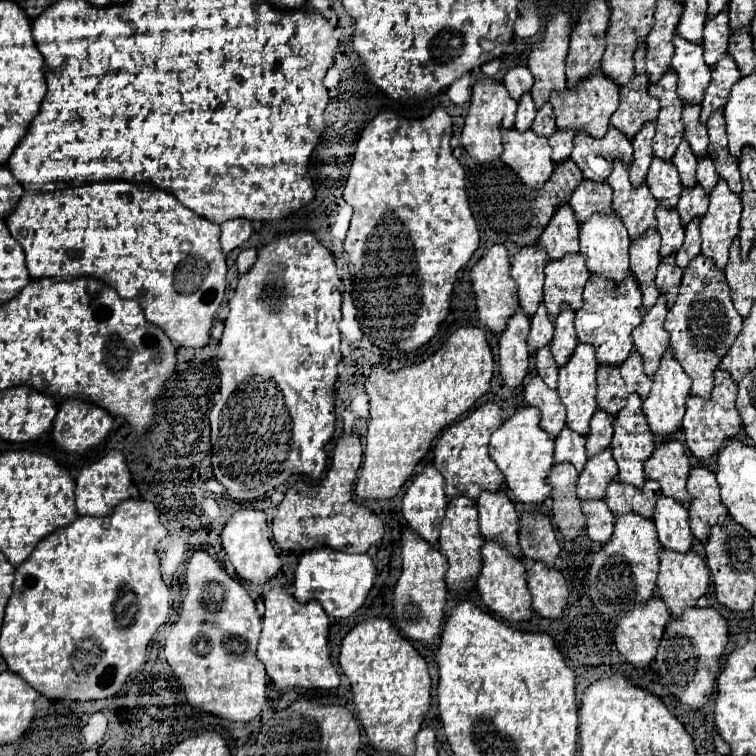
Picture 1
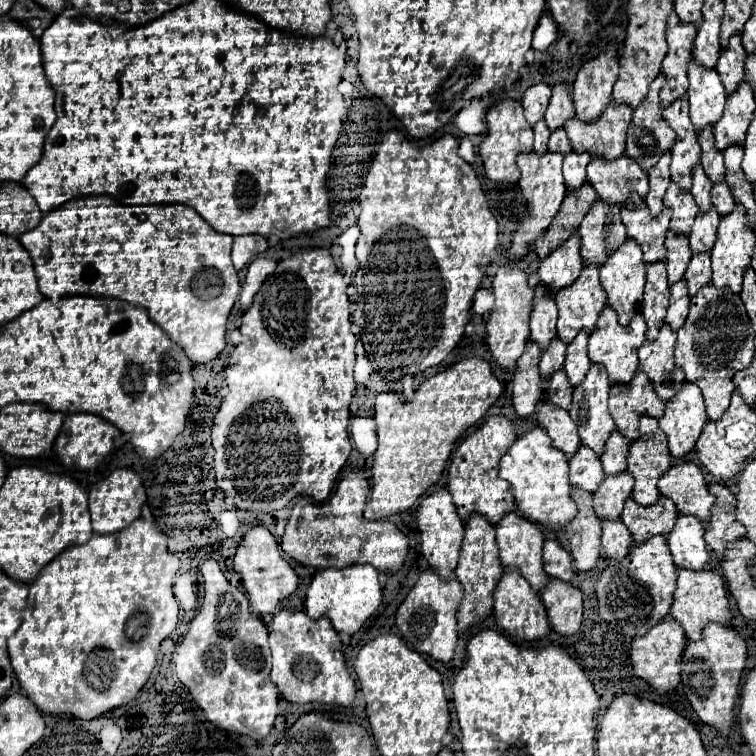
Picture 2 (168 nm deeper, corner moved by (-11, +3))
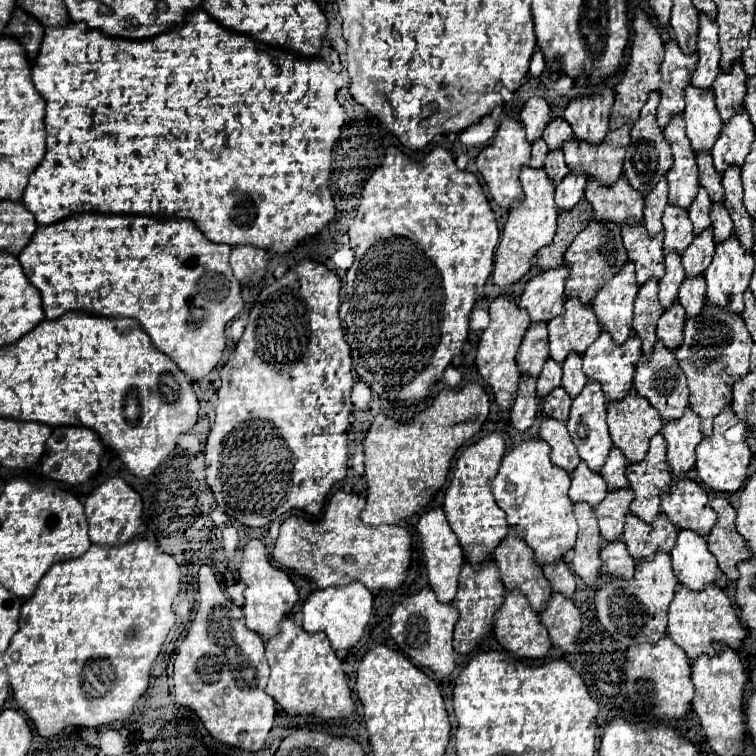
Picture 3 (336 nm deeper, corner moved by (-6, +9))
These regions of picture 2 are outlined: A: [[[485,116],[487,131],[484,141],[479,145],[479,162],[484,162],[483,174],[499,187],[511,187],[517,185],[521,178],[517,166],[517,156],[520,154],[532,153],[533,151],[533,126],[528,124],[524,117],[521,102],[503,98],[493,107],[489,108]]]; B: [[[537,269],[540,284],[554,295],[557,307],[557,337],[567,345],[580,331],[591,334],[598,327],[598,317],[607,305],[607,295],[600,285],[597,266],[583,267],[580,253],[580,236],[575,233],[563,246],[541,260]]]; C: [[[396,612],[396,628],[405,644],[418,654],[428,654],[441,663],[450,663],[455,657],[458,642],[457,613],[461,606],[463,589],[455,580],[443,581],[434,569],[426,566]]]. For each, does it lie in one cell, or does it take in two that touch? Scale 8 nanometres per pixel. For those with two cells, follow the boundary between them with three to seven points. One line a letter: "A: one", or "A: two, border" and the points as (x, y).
A: one
B: two, border (583, 267), (579, 276), (574, 281), (554, 295)
C: one

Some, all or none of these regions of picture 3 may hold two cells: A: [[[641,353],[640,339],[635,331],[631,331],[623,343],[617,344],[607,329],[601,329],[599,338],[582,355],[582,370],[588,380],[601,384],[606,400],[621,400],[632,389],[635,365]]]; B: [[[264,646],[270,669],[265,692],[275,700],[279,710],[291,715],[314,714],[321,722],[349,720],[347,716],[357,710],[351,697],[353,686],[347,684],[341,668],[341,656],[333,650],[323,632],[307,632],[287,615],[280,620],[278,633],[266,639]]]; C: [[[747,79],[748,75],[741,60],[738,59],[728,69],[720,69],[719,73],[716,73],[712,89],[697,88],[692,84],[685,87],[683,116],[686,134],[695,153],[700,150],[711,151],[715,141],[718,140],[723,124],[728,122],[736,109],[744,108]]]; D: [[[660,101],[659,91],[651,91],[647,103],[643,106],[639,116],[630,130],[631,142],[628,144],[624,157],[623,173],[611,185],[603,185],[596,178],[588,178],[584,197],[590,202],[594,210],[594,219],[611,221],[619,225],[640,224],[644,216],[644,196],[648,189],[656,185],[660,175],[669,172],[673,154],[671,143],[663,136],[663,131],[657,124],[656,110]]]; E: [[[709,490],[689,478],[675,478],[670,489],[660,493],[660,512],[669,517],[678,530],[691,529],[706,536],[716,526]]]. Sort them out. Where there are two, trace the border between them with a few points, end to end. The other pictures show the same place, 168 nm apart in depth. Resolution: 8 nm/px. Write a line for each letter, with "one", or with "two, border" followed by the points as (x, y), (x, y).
A: one
B: one
C: two, border (712, 89), (715, 107), (724, 122)
D: two, border (623, 172), (626, 179), (643, 197)
E: one

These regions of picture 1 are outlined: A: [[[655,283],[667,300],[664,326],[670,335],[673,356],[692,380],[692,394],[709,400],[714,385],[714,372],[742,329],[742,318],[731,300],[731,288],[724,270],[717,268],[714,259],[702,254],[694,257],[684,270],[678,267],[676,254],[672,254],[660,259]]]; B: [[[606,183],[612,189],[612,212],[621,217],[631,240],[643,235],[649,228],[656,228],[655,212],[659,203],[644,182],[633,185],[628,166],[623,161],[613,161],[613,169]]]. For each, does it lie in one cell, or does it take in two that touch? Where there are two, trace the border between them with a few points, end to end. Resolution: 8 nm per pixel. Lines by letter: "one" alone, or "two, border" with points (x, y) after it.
A: two, border (683, 269), (676, 298), (674, 303), (668, 308)
B: one

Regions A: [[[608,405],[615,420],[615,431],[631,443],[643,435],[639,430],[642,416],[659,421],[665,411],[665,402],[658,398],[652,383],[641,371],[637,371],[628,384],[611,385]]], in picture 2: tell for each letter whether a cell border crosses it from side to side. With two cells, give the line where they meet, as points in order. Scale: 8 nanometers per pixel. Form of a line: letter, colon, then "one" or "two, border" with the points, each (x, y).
A: one

